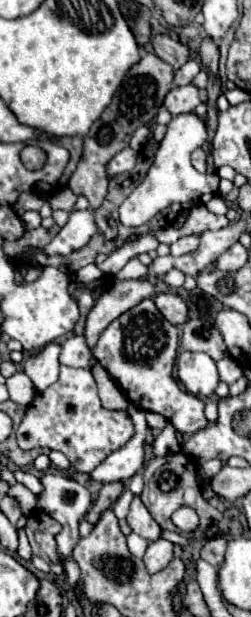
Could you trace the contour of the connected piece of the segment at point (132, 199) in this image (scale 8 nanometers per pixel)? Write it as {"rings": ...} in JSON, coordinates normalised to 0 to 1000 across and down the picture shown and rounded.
{"rings":[[[773,182],[709,185],[677,194],[669,214],[653,227],[637,230],[637,240],[622,246],[622,259],[598,269],[574,295],[494,324],[478,334],[478,360],[510,370],[566,366],[598,360],[629,344],[669,337],[685,327],[717,327],[733,337],[821,331],[837,321],[869,314],[869,282],[797,282],[757,266],[757,250],[797,240],[829,224],[821,201],[805,191],[789,191]]]}

